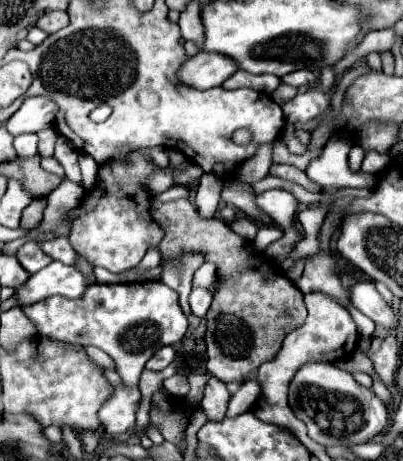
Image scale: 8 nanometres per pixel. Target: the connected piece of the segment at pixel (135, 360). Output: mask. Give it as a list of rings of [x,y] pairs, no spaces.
[[[159,280],[137,284],[91,284],[87,292],[77,300],[51,296],[37,304],[23,306],[23,312],[37,326],[39,336],[77,342],[83,346],[97,346],[115,360],[125,388],[115,388],[111,400],[107,400],[99,410],[105,432],[109,432],[111,436],[127,432],[135,424],[133,416],[139,408],[141,398],[137,382],[145,368],[145,362],[161,346],[171,346],[182,340],[189,325],[177,294],[173,294],[173,290]]]

